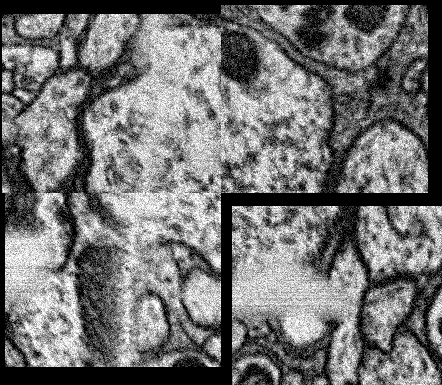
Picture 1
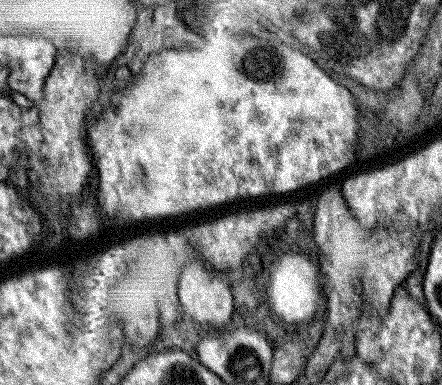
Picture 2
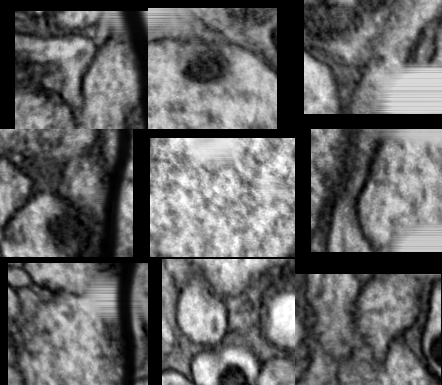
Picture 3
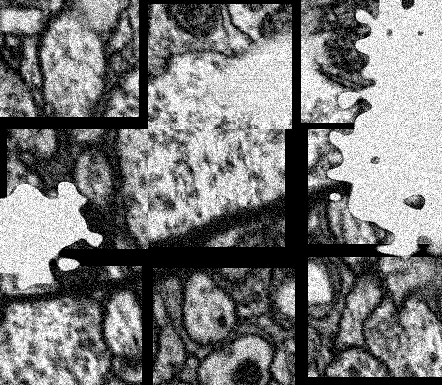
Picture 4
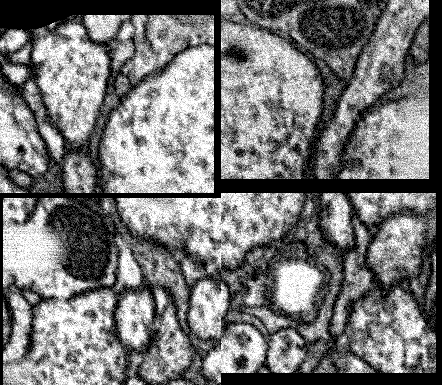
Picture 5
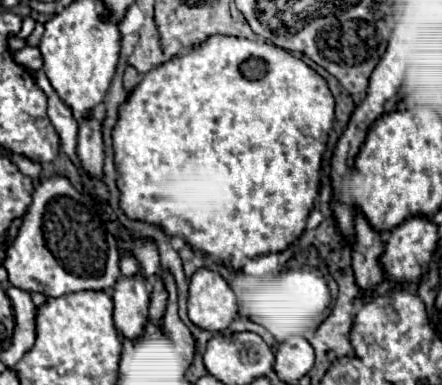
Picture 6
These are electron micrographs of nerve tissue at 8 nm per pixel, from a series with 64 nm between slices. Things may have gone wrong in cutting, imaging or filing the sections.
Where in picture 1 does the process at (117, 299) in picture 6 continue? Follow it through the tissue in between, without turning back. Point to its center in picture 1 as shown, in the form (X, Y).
(154, 320)

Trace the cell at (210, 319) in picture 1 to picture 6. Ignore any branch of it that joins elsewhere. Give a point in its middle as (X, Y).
(213, 305)

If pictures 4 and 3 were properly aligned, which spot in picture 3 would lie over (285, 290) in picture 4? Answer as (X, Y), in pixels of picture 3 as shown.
(281, 301)

